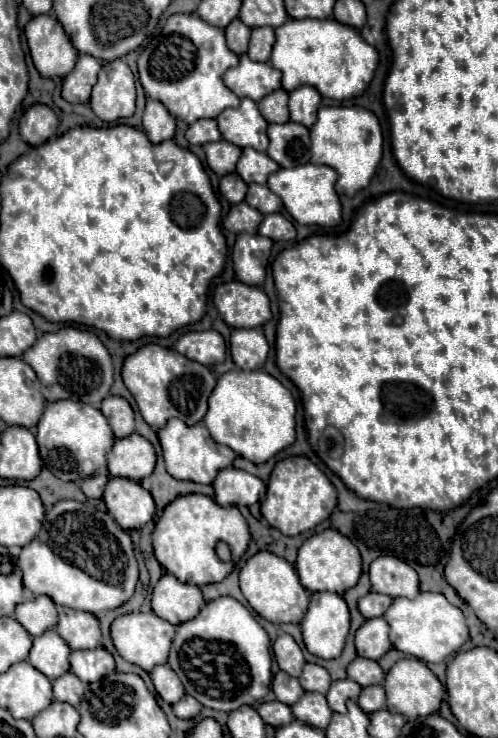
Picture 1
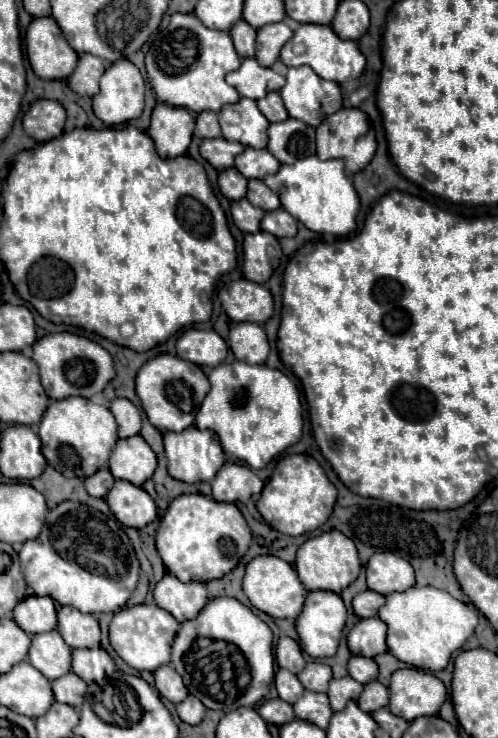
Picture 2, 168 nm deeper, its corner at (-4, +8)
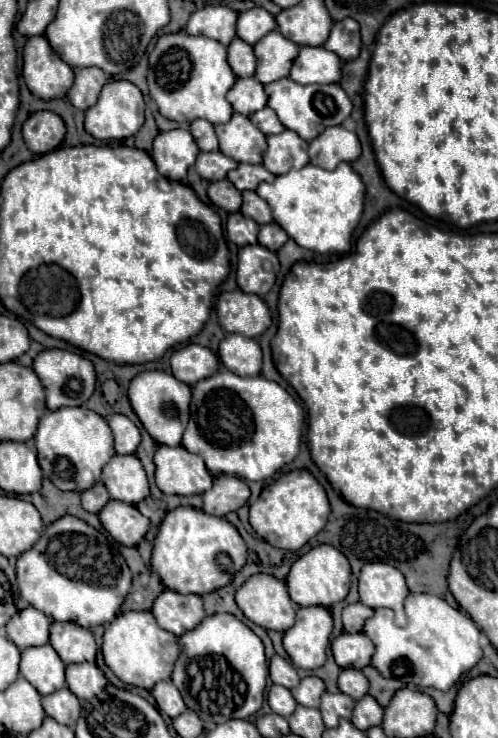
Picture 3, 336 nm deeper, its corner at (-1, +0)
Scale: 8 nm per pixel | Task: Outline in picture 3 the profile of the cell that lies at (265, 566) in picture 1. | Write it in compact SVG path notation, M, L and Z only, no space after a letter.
M254 574L236 590L236 604L248 620L264 630L286 632L296 618L296 604L290 600L284 580L272 574Z

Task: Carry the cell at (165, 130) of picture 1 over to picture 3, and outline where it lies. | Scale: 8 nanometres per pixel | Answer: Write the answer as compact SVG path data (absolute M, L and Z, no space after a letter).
M176 128L176 130L160 132L154 138L152 160L156 162L158 172L168 180L184 180L198 152L200 150L192 134L184 128Z

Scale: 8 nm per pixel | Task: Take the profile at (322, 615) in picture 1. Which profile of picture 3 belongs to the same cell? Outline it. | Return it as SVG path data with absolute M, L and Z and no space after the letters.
M324 606L298 608L296 622L284 634L284 648L296 668L314 670L326 662L326 648L330 644L334 622Z

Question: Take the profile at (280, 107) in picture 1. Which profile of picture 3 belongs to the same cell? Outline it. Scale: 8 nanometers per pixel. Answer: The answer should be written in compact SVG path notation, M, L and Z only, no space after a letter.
M266 106L266 108L258 110L258 112L254 112L254 114L250 116L250 120L252 120L266 136L268 136L268 134L280 134L280 132L284 130L282 122L278 120L276 112L274 112L270 106Z

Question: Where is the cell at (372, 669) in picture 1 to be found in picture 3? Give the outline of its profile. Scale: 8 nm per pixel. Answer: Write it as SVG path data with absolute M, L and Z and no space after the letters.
M342 670L338 676L338 688L352 696L354 700L360 700L368 692L368 678L362 674L362 670Z

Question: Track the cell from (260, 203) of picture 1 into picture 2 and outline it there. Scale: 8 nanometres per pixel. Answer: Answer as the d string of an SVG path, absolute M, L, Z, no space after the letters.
M249 180L249 190L247 190L247 200L261 208L261 210L277 210L281 206L279 196L275 192L271 192L263 180Z

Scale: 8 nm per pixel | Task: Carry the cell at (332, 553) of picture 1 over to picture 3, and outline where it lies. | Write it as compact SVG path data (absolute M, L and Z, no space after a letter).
M320 544L320 546L312 548L310 552L306 552L304 556L300 556L292 564L286 584L290 590L290 598L298 606L326 606L328 608L346 598L346 594L350 590L350 576L352 576L352 572L350 572L350 564L348 564L346 556L330 544Z

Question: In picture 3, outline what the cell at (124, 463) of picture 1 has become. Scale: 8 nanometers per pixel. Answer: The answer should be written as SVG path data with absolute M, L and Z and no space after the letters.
M114 454L102 470L102 482L114 500L138 504L148 496L146 470L134 454Z

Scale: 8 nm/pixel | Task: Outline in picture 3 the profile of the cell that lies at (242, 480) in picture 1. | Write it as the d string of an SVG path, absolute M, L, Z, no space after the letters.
M220 474L214 478L214 486L210 492L202 494L204 498L204 512L212 516L226 516L228 512L236 512L242 508L250 498L250 488L244 480L236 476Z

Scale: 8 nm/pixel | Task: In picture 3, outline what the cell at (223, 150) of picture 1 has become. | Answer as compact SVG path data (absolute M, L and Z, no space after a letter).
M216 150L216 152L200 152L198 158L196 158L196 164L194 164L196 172L198 172L202 178L210 180L210 182L226 178L226 174L228 174L232 168L236 168L236 166L238 166L236 160L224 156L224 154L218 152L218 150Z

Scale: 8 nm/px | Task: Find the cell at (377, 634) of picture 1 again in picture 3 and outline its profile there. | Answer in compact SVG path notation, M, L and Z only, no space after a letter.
M344 632L334 638L332 654L340 668L366 668L374 656L374 642L364 632Z

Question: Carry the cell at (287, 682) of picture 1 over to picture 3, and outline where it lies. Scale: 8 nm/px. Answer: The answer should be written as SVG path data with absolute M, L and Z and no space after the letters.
M272 684L270 692L268 692L268 704L276 714L280 714L284 718L288 718L298 706L292 692L288 688L284 688L284 686L278 686L278 684Z

